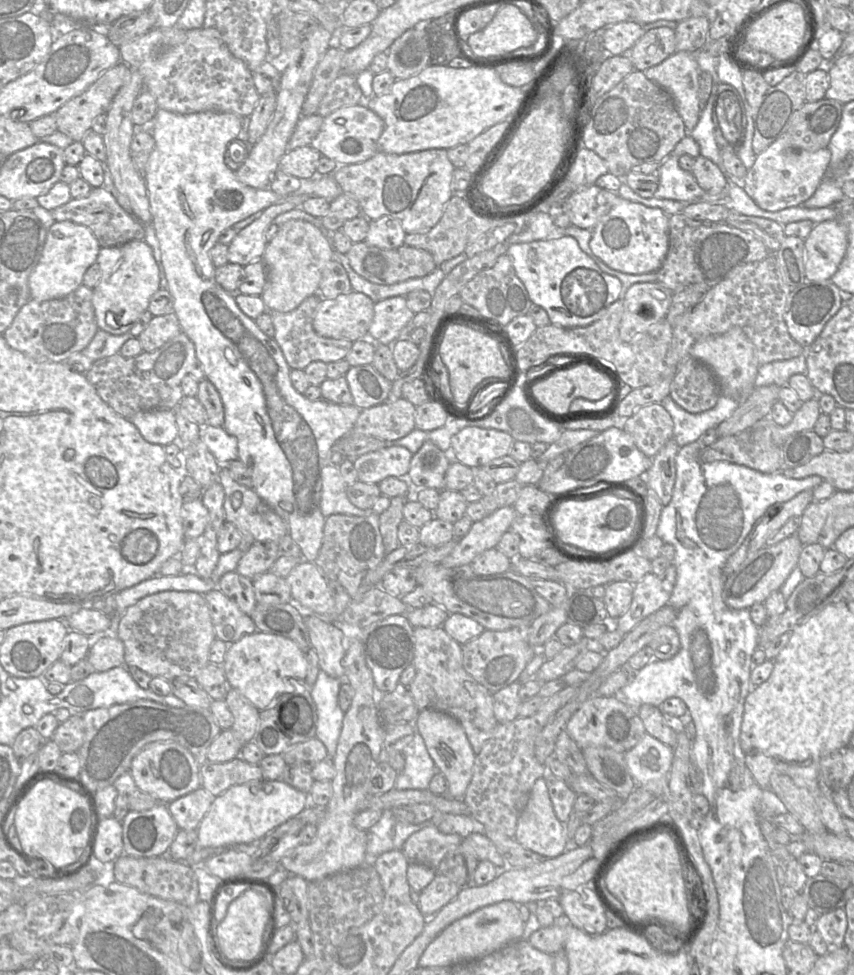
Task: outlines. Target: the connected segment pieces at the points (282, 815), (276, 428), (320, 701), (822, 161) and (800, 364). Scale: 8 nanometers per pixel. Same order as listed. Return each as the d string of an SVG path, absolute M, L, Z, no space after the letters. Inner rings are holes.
M256 780L231 786L214 798L201 820L197 828L198 847L232 847L261 840L308 805L308 793L280 780Z
M158 108L152 123L150 125L148 125L147 127L144 127L144 128L149 128L150 133L152 134L152 136L153 136L153 138L155 140L154 149L153 149L152 153L149 156L149 159L148 159L148 162L146 164L146 168L145 168L145 171L144 171L144 177L145 177L146 186L147 186L147 190L148 190L148 198L149 198L149 202L150 202L150 211L151 211L151 214L152 214L151 223L152 223L152 226L154 227L154 229L155 229L156 236L157 236L159 244L160 244L162 264L163 264L164 271L165 271L165 276L166 276L166 279L167 279L167 282L168 282L168 289L167 290L171 293L171 295L173 296L173 299L174 299L174 313L176 314L176 316L177 316L177 318L179 320L179 324L180 324L182 332L184 332L189 337L189 339L193 342L193 344L195 346L196 356L197 356L197 358L199 359L199 361L201 362L201 364L203 366L204 373L205 373L205 378L208 379L216 387L216 389L218 390L218 392L219 392L219 394L221 396L223 406L224 406L224 425L223 425L223 427L227 431L227 433L229 433L230 435L233 435L233 436L235 436L237 438L237 441L238 441L238 460L240 460L242 463L244 463L252 471L253 487L251 489L253 489L256 492L256 494L275 513L277 513L287 523L287 525L288 525L288 533L290 534L292 539L295 541L295 543L299 546L299 548L301 550L301 558L302 558L302 560L305 560L307 562L314 562L316 560L317 556L318 556L319 550L320 550L321 545L322 545L323 532L324 532L324 526L325 526L325 517L322 515L321 509L320 509L320 502L321 502L321 497L322 497L322 469L327 465L327 456L328 456L331 448L342 437L349 434L349 432L353 429L353 427L354 427L354 425L355 425L355 423L356 423L356 421L357 421L357 419L358 419L358 417L359 417L359 415L361 413L361 410L359 408L357 408L356 406L354 406L354 405L337 405L337 404L333 404L331 402L328 402L328 401L326 401L324 399L309 400L304 396L304 394L300 394L292 385L292 382L291 382L291 371L292 371L292 369L288 365L286 359L285 359L285 357L283 355L283 352L282 352L281 348L279 347L278 343L276 342L276 340L274 338L271 338L271 337L267 336L266 334L264 334L258 328L255 321L253 319L251 319L250 317L248 317L246 314L244 314L241 311L241 309L239 308L238 304L235 301L235 297L234 297L235 293L228 293L227 291L225 291L217 283L217 281L215 279L215 269L216 268L213 265L212 260L210 258L210 250L218 243L220 234L224 230L226 230L228 228L231 228L236 223L250 217L251 215L253 215L255 213L262 213L262 211L265 210L266 208L268 208L269 206L271 206L273 204L276 204L278 202L281 202L285 197L287 197L287 196L280 196L280 195L276 194L275 192L273 192L269 188L268 189L256 189L256 188L253 188L253 187L250 187L250 186L247 186L247 185L241 183L237 179L236 173L234 171L232 171L225 164L224 159L225 159L225 153L226 153L226 150L227 150L227 146L231 141L237 139L238 134L240 133L240 131L242 129L243 119L244 118L249 118L249 117L240 117L240 116L234 114L234 113L224 113L224 112L214 112L214 111L205 111L205 112L188 114L188 115L180 115L180 114L175 114L175 113L172 113L172 112L169 112L169 111L162 110L162 109Z
M319 669L311 696L317 708L316 738L326 747L330 760L336 754L338 739L342 730L345 713L338 704L338 693L344 679L330 677Z
M783 133L765 151L757 155L755 163L747 171L741 184L747 195L765 211L776 212L785 208L800 206L816 191L827 172L830 159L831 152L827 147L814 152L795 149L790 146L787 135Z
M800 355L787 360L773 361L758 366L755 387L765 385L787 385L789 378L794 374L806 374L807 365L805 356Z

